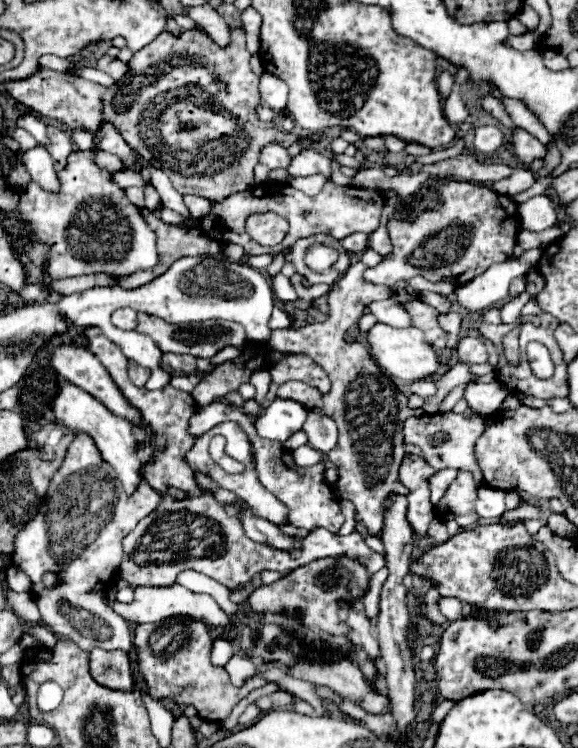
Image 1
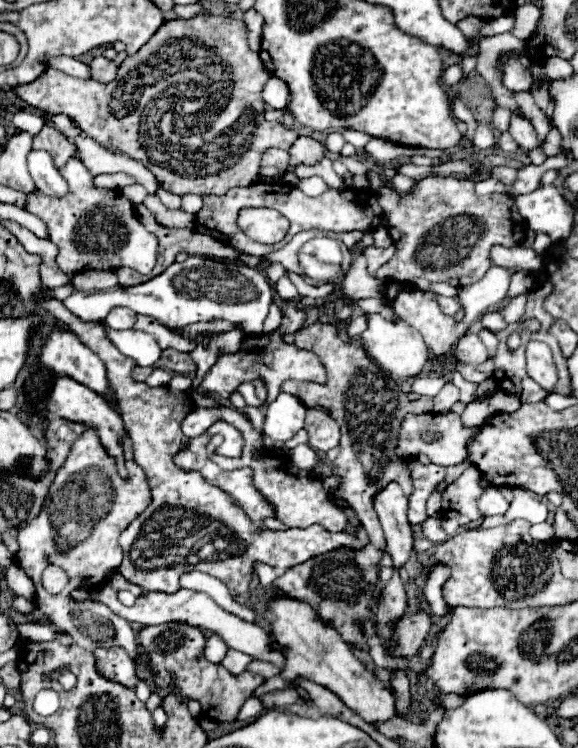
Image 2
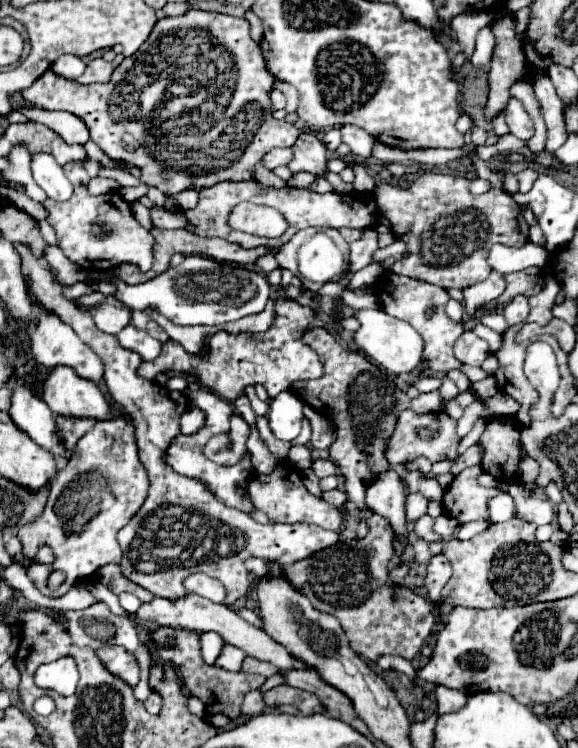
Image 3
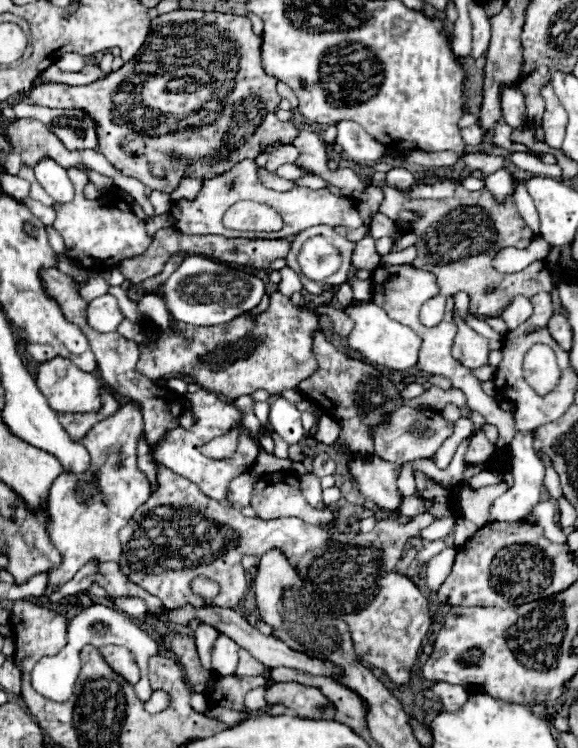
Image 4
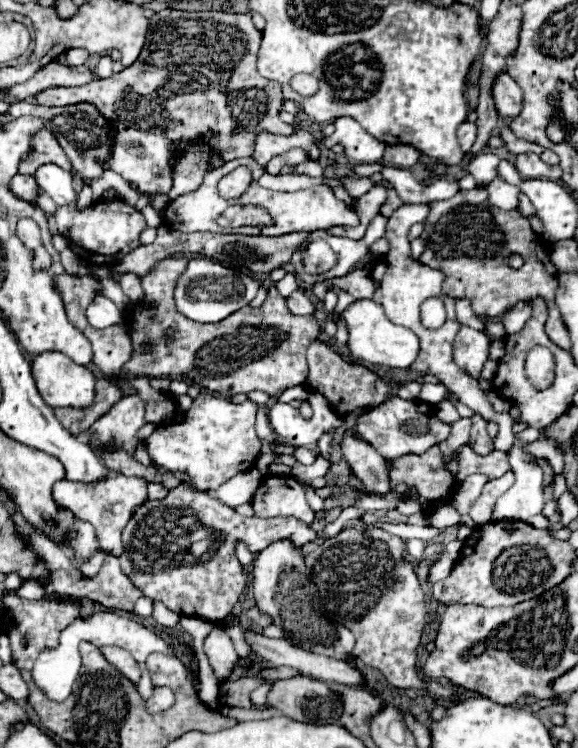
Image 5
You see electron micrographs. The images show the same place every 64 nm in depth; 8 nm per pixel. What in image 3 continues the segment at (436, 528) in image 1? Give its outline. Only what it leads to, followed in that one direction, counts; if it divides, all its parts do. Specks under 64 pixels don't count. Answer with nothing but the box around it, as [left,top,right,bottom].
[412,514,440,542]

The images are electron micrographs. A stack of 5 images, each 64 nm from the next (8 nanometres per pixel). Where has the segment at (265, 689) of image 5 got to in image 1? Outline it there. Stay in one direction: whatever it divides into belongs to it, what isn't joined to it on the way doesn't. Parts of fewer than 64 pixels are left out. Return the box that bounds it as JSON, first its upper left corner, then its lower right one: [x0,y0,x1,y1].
[240,704,262,726]

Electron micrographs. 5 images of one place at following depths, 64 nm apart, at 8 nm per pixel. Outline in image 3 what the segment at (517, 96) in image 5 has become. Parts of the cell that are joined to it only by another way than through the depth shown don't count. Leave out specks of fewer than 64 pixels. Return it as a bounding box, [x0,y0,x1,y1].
[504,98,534,140]

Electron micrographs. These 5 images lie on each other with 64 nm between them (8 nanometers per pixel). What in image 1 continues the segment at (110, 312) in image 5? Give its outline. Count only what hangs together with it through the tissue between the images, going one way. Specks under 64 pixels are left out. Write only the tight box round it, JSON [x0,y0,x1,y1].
[112,308,136,330]

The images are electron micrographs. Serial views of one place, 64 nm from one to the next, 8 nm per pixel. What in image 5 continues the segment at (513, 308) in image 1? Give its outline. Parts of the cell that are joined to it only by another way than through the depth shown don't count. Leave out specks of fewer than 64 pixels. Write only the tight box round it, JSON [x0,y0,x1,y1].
[502,302,532,335]

